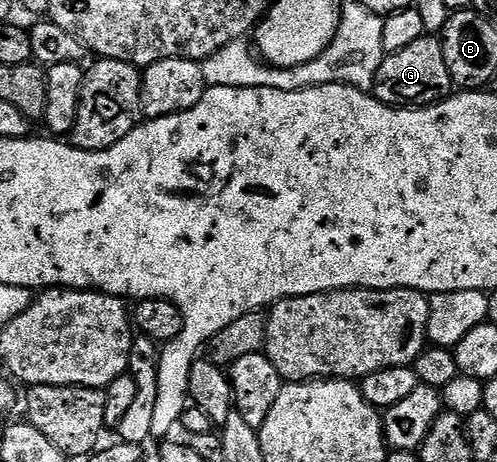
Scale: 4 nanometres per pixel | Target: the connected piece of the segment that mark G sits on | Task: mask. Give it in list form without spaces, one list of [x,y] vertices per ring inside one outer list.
[[[427,35],[416,39],[401,51],[385,54],[376,71],[372,96],[396,109],[416,109],[444,101],[455,92],[456,86],[444,60],[444,47],[437,36]]]

